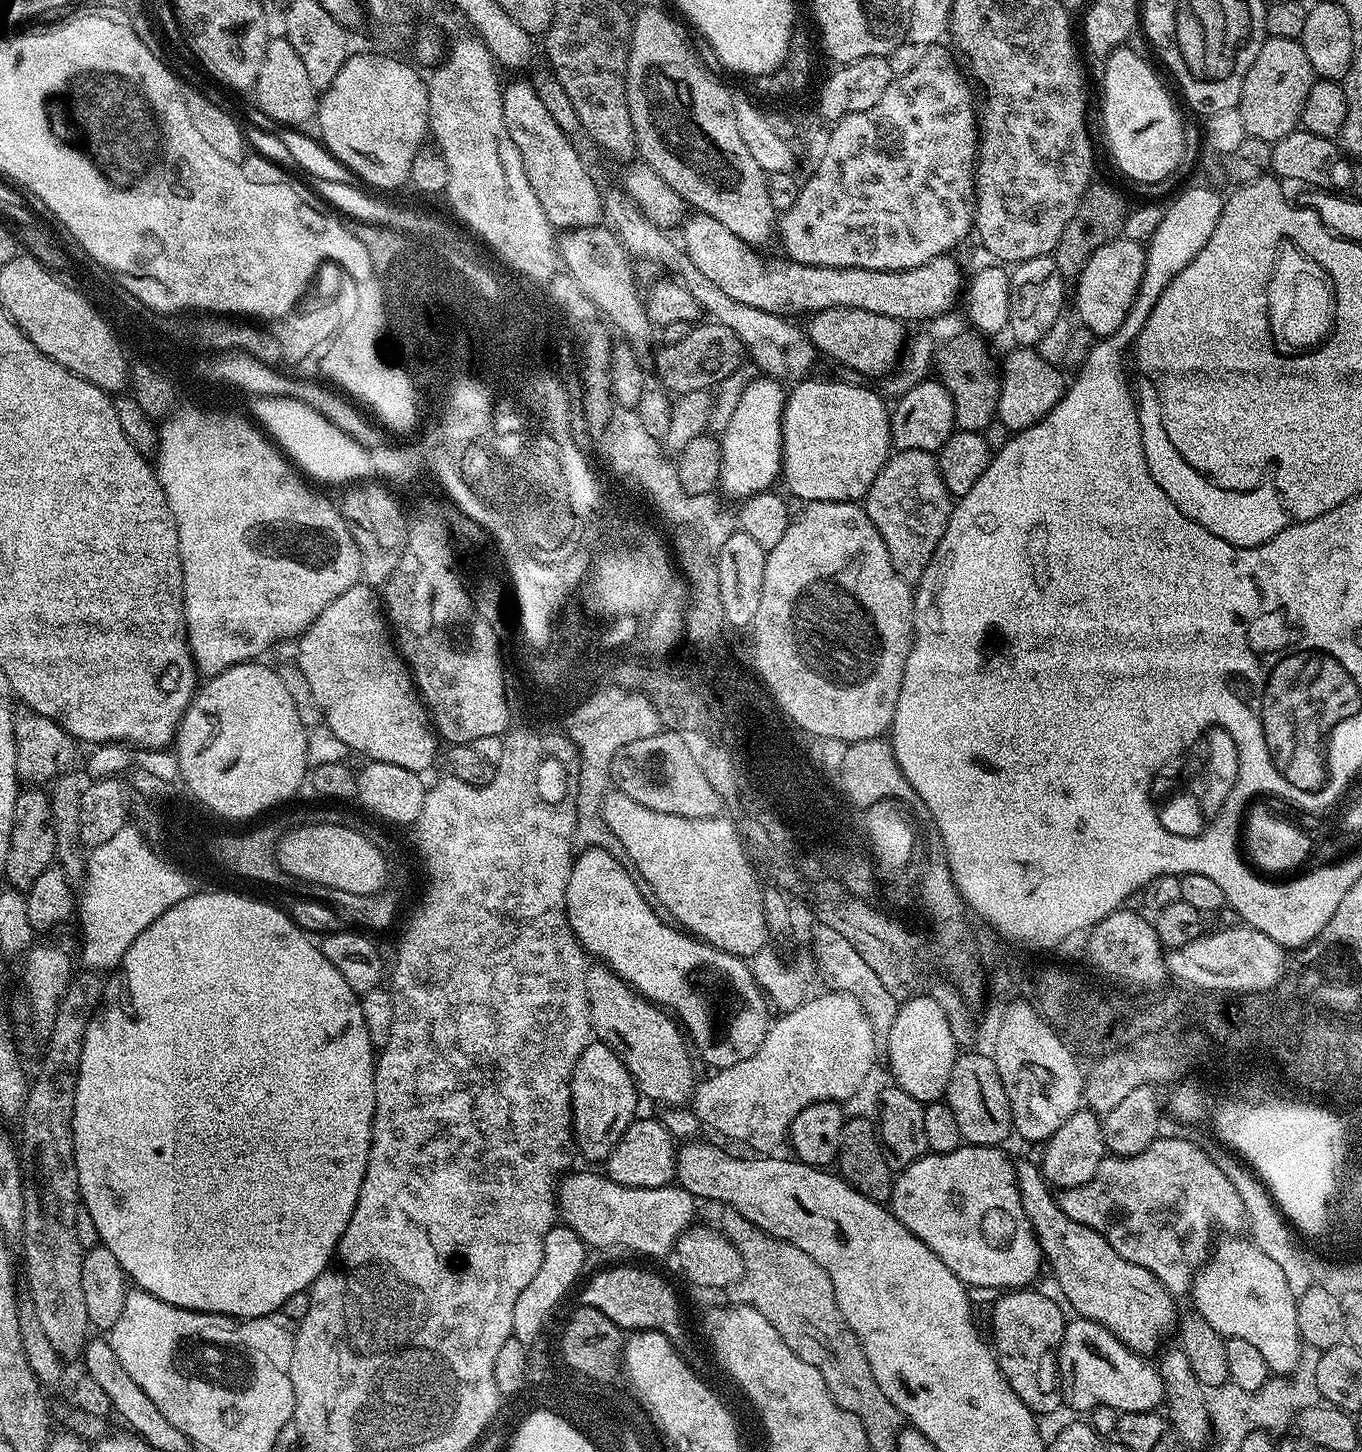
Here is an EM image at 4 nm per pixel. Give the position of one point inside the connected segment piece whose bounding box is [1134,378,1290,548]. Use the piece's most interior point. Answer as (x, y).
(1247, 518)

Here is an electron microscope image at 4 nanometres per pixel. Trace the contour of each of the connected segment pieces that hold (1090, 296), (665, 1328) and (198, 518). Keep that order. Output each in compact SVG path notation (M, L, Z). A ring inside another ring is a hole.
M1117 238L1098 246L1098 250L1094 250L1090 262L1086 262L1086 266L1074 284L1076 287L1076 312L1080 315L1079 323L1091 330L1093 337L1096 338L1112 336L1124 325L1126 314L1130 310L1134 298L1138 295L1138 286L1142 282L1142 274L1146 270L1145 245L1141 241L1139 244L1136 240L1124 239Z
M647 1267L640 1271L617 1271L604 1273L590 1281L586 1299L604 1309L622 1324L631 1325L635 1330L662 1332L669 1338L676 1338L680 1332L680 1304L676 1292L656 1272Z
M180 414L167 417L170 426L159 425L160 449L162 458L168 458L168 470L162 470L162 478L158 482L166 494L166 502L170 506L170 514L174 514L174 522L178 526L178 542L180 543L180 561L184 575L184 623L188 651L192 654L192 662L196 665L199 675L204 678L216 676L225 668L233 668L235 664L247 664L255 661L271 644L279 640L299 637L312 625L338 598L338 594L346 594L356 584L361 583L360 548L352 536L352 530L344 520L343 514L335 503L331 504L320 492L311 488L313 485L294 467L292 460L282 454L281 449L263 431L253 432L243 420L235 417L208 416L206 420L206 438L198 436L198 430L192 430L188 418Z

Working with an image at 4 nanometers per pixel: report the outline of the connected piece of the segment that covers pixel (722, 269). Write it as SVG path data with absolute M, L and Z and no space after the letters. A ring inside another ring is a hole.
M703 214L685 219L682 225L682 247L698 270L734 299L735 302L780 317L795 317L795 312L811 314L827 308L857 308L870 314L903 320L932 320L957 307L962 296L960 264L955 255L934 258L932 263L901 272L879 272L861 268L819 268L776 260L767 264L755 247L743 244L722 222Z

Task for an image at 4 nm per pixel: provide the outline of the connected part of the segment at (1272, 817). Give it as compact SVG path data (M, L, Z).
M1262 790L1261 793L1252 796L1243 820L1236 823L1240 856L1244 856L1248 864L1252 864L1252 872L1256 872L1260 880L1268 880L1268 876L1272 876L1276 884L1292 881L1292 866L1304 856L1308 848L1308 842L1302 834L1284 826L1284 815L1280 812L1284 808L1296 810L1296 803L1298 801L1289 796Z

